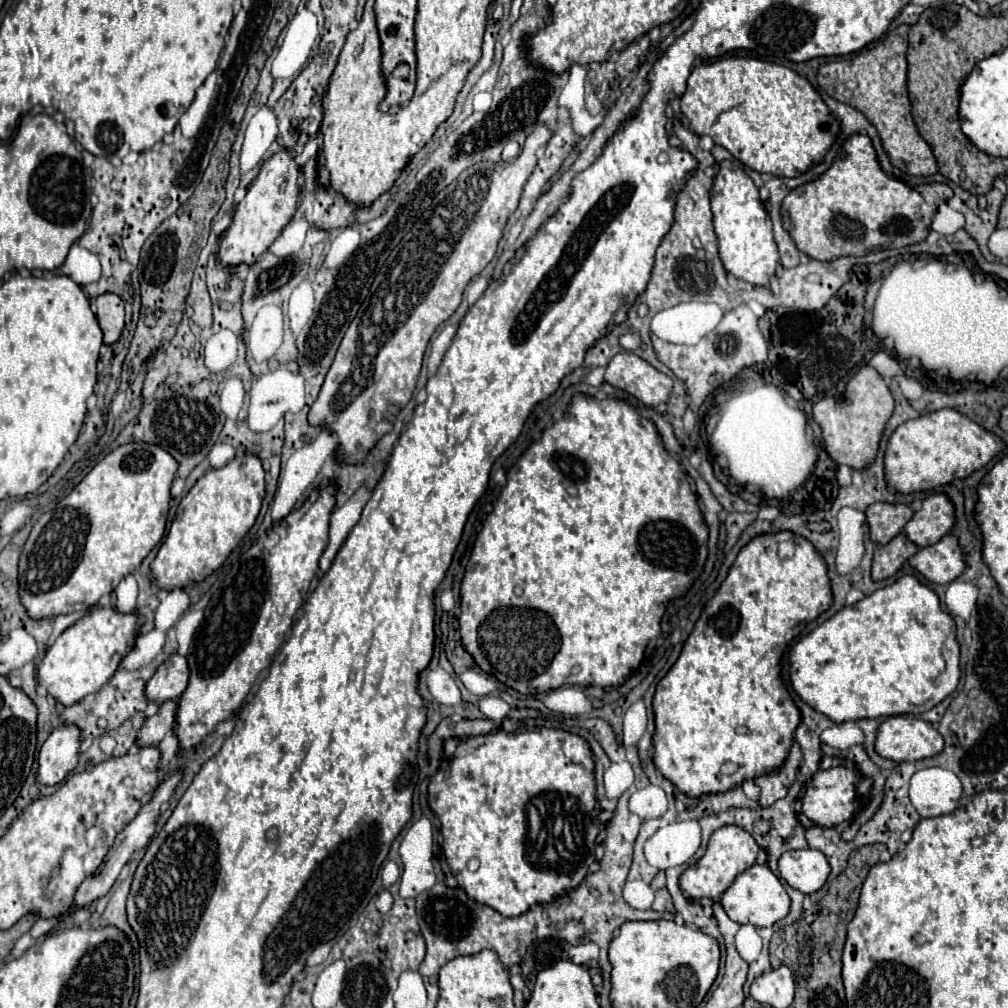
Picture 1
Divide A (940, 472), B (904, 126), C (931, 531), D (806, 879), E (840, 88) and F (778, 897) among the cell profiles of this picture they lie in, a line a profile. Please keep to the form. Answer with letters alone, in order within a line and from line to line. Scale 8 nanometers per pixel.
A
B E
C
D
F

